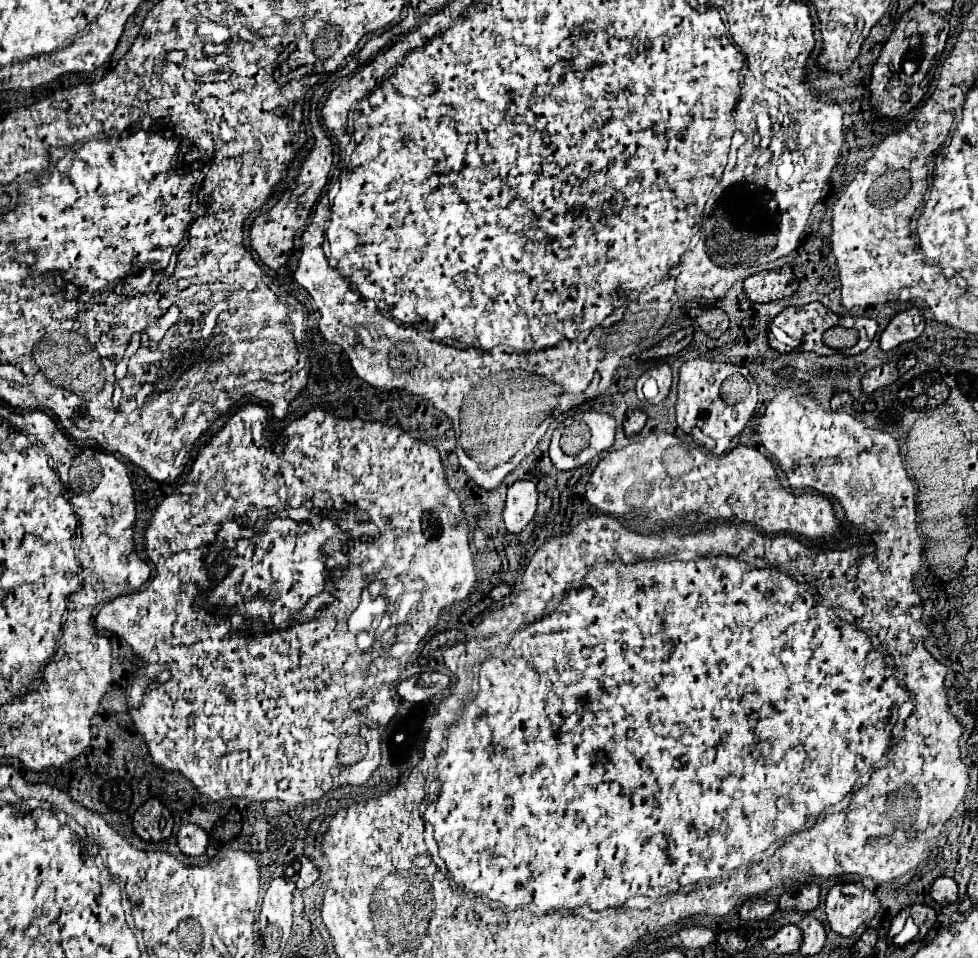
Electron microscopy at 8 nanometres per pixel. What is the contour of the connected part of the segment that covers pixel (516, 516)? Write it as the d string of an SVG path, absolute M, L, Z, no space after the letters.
M515 481L507 489L503 523L507 533L521 533L537 509L537 487L531 481Z

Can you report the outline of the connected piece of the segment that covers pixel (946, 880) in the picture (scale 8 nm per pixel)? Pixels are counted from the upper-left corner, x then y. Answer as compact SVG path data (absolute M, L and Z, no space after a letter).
M939 877L933 881L929 895L939 903L939 905L949 905L957 901L957 883L951 877Z

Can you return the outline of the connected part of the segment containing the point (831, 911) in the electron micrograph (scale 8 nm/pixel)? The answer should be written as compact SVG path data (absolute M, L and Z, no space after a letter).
M841 885L831 887L825 901L825 913L829 927L843 937L851 937L857 927L869 919L873 919L879 911L879 901L871 891L863 891L861 897L843 895Z

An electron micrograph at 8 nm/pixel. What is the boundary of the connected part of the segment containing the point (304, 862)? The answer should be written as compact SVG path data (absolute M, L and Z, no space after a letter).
M297 857L291 865L289 865L289 875L297 877L297 889L307 889L317 877L319 877L319 869L313 865L311 859L307 857Z

